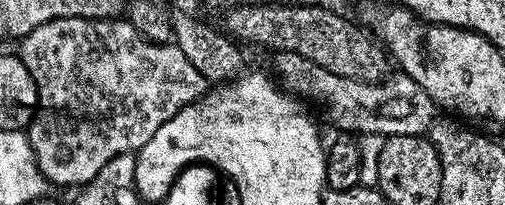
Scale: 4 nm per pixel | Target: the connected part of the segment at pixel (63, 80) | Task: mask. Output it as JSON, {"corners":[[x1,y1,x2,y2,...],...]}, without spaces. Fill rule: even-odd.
{"corners":[[92,17,51,19,47,23,35,27,35,31,31,31,26,37,20,38,19,45,21,45,21,50,19,50,21,62,27,67,37,88,37,112,33,114,33,119,27,126,29,146,33,148,39,171,45,176,45,180,50,186,80,187,87,184,91,179,95,179,95,175,99,175,99,171,103,171,106,163,111,163,111,159,115,159,115,155,136,154,140,151,149,142,151,135,155,135,155,131,159,131,159,127,163,127,163,123,167,123,167,119,174,117,180,109,187,107,193,101,204,97,207,92,205,76,199,71,195,71,195,66,187,60,187,55,183,55,183,51,179,51,177,45,148,41,146,37,137,32,135,26,128,19,94,19]]}

